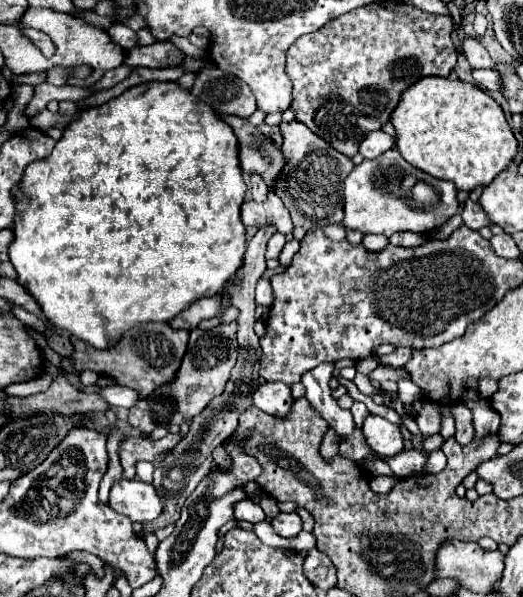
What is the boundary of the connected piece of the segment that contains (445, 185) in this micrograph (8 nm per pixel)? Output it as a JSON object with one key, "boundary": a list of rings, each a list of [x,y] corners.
{"boundary":[[[389,149],[377,159],[365,159],[361,165],[357,165],[349,177],[345,179],[345,219],[343,225],[349,229],[357,229],[363,235],[367,233],[381,233],[381,235],[393,235],[395,231],[413,231],[419,235],[429,235],[437,231],[441,225],[445,225],[455,213],[457,213],[457,187],[451,181],[441,181],[437,177],[427,175],[425,171],[409,165],[397,149]]]}

